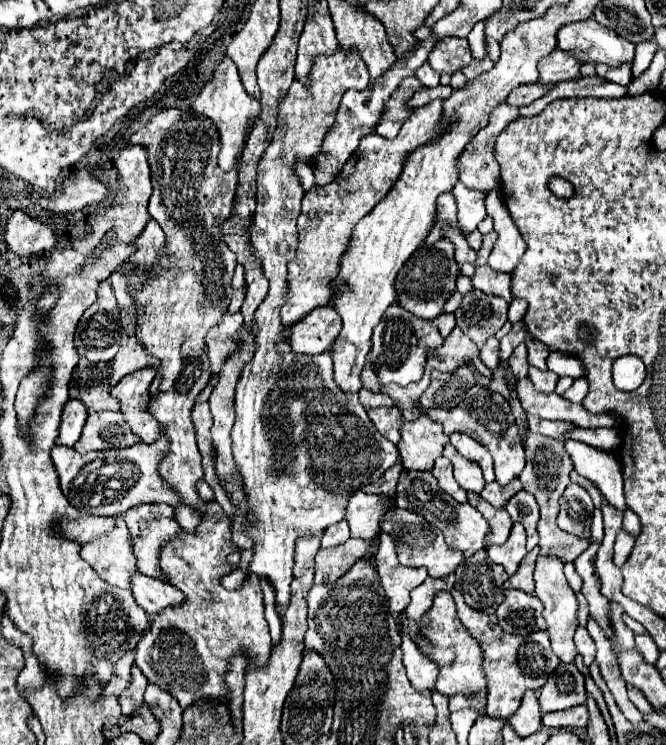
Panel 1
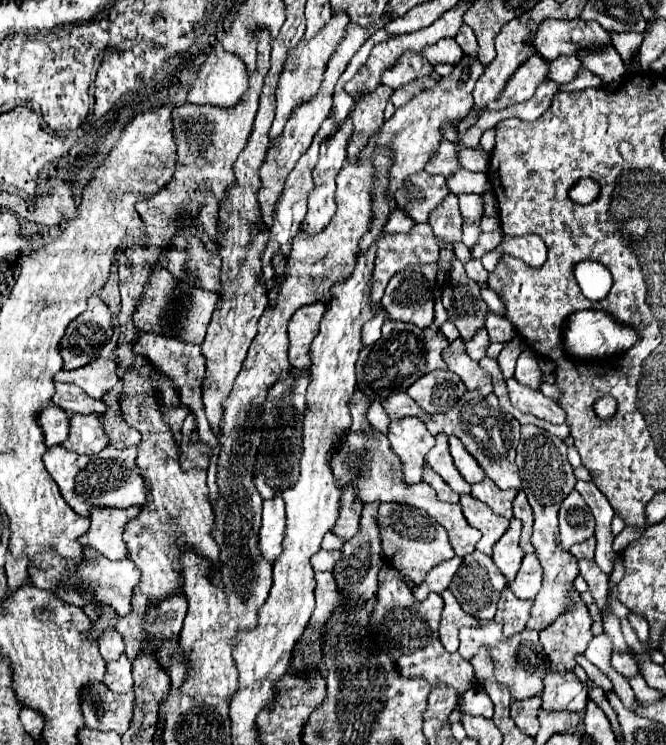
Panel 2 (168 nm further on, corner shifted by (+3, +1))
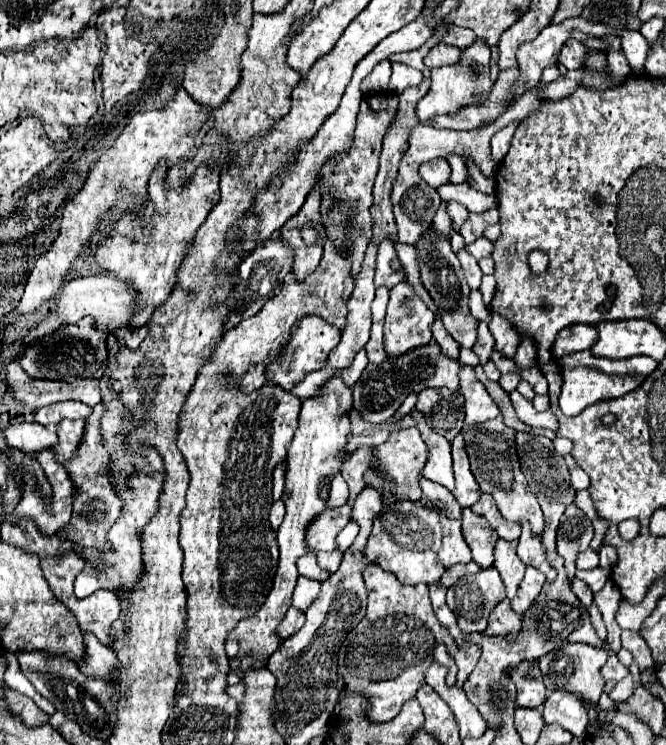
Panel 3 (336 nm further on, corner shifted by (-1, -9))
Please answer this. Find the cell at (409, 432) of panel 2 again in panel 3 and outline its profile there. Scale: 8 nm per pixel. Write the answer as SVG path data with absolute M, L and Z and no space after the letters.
M405 428L397 430L389 436L387 442L377 446L377 458L371 464L369 472L365 474L367 486L373 486L375 490L391 490L399 500L419 500L421 498L421 470L429 460L429 448L421 438L421 432L417 428Z

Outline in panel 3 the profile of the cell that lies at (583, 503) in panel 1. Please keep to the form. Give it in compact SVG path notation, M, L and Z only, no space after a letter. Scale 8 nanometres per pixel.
M577 504L567 506L561 518L561 526L557 530L557 552L565 558L565 568L569 576L575 574L575 558L579 552L589 548L591 538L593 538L591 520Z

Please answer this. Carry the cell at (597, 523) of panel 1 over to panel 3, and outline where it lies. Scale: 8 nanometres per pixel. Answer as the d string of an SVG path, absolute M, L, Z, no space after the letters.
M585 550L577 556L577 570L593 570L599 566L599 554L595 550Z

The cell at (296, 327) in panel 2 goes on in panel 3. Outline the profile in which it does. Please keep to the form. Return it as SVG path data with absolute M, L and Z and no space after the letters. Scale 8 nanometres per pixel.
M305 316L297 322L297 326L293 326L291 332L291 340L285 344L281 356L277 358L277 362L273 362L265 376L277 384L281 384L281 388L285 390L293 390L293 386L297 386L297 382L301 382L301 378L305 378L305 374L313 372L313 370L321 370L325 366L325 360L329 356L329 352L337 346L341 338L341 330L331 326L329 322L325 322L321 316Z

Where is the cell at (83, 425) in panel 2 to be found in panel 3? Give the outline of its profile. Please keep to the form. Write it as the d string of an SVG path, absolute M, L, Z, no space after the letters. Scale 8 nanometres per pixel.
M65 420L59 422L57 428L57 436L59 436L59 444L53 448L57 462L67 462L71 458L75 458L79 444L83 440L83 430L85 430L85 420Z

